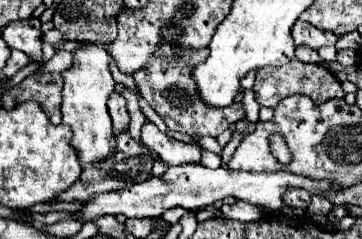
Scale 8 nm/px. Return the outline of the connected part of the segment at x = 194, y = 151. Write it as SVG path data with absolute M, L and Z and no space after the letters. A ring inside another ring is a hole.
M152 122L142 126L142 142L154 150L168 166L202 162L202 148L198 142L178 142L160 132Z

